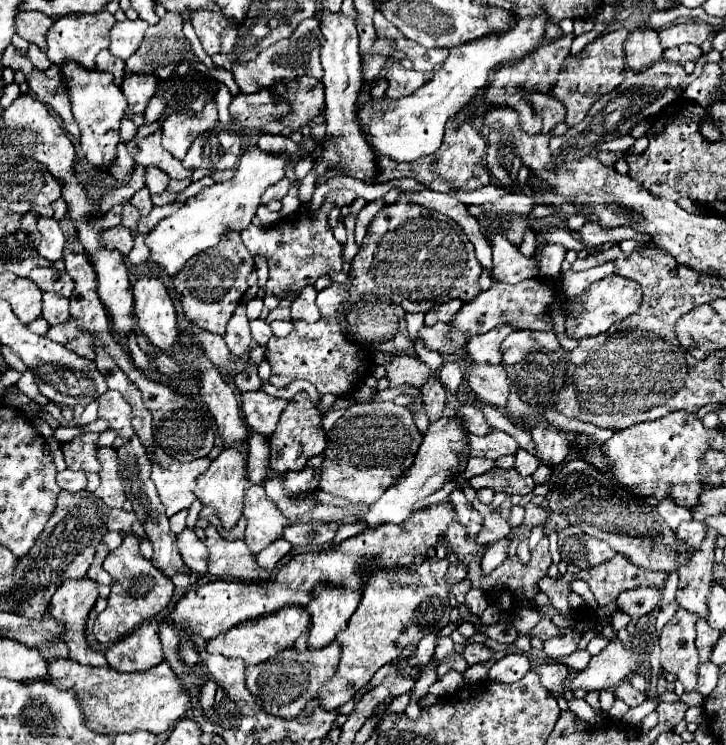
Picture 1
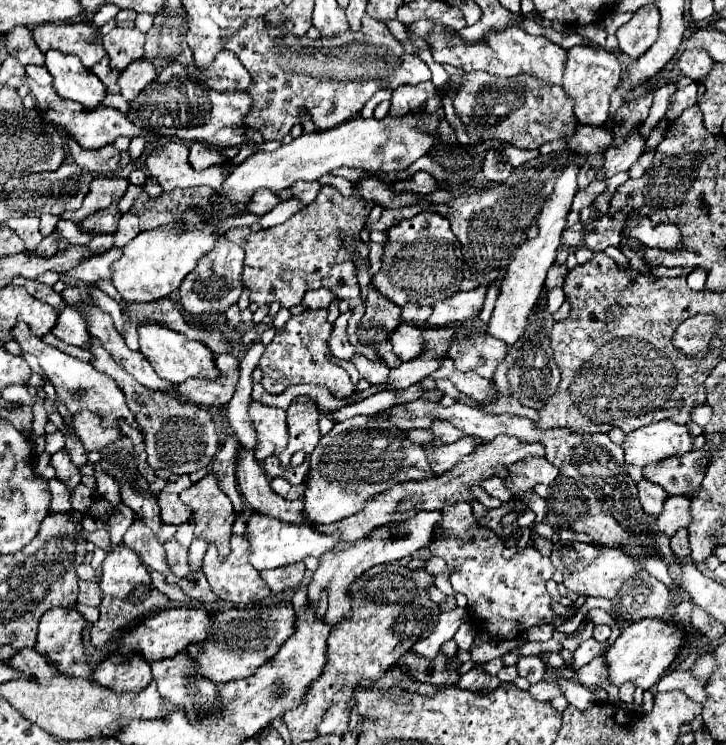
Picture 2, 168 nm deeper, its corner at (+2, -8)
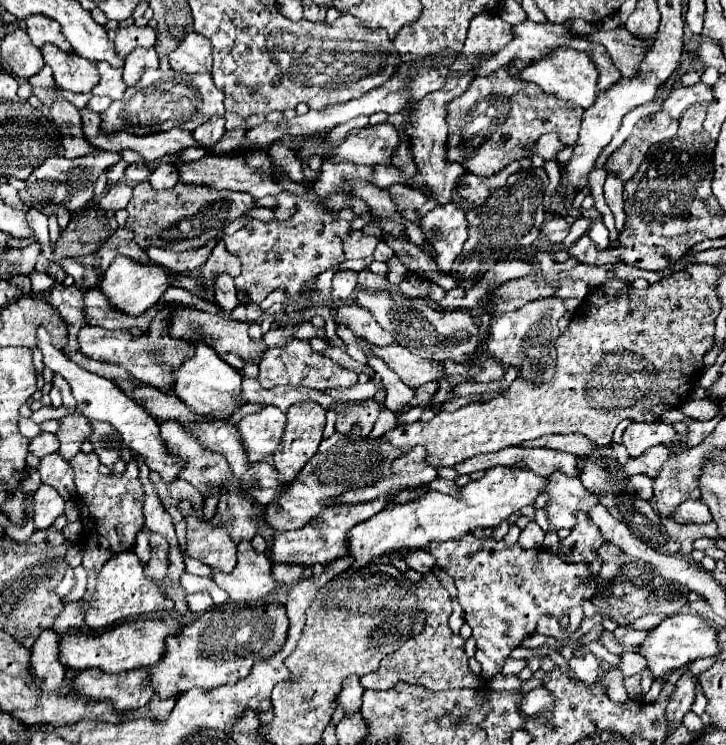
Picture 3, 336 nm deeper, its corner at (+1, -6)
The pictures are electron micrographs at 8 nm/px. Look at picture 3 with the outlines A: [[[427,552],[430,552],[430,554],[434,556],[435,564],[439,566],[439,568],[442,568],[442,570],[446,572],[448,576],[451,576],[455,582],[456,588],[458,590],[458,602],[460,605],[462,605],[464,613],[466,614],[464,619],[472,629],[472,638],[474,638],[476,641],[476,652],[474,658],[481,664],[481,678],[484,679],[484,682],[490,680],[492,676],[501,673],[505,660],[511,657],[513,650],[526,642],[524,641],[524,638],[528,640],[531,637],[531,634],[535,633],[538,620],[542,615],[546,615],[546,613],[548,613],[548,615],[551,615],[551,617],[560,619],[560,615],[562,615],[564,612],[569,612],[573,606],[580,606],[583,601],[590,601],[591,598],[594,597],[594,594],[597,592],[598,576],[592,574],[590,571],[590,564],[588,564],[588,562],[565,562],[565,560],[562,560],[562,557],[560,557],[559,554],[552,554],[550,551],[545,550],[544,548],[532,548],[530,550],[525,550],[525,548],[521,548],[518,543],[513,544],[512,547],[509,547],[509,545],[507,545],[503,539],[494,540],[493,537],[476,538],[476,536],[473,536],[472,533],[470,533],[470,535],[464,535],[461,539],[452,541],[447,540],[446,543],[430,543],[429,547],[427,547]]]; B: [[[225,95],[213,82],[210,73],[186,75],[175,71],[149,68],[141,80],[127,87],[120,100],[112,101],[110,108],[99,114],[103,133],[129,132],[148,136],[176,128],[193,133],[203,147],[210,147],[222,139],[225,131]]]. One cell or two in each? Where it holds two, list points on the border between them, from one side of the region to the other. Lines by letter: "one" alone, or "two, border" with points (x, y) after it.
A: one
B: two, border (224, 116), (212, 115), (193, 132)

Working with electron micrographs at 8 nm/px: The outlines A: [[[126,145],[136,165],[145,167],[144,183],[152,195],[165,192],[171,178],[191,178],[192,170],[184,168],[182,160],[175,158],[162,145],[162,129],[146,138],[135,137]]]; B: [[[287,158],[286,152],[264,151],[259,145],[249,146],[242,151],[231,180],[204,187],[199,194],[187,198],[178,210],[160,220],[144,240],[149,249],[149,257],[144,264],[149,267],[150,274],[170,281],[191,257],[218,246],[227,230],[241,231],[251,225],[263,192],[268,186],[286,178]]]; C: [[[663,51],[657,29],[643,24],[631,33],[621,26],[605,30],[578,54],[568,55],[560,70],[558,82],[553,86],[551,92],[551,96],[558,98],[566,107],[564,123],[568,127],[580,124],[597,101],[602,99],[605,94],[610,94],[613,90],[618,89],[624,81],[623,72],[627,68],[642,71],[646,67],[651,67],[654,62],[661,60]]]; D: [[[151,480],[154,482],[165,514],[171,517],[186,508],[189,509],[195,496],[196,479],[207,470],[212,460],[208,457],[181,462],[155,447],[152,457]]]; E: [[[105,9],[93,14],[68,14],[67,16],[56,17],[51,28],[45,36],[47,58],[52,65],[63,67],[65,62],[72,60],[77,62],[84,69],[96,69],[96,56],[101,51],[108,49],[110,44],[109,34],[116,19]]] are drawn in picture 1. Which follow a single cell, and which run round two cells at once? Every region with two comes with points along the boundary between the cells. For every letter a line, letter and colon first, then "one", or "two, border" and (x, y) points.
A: two, border (145, 167), (147, 165), (155, 165), (170, 178)
B: one
C: two, border (630, 33), (625, 38), (623, 44), (624, 61), (627, 67)
D: one
E: one

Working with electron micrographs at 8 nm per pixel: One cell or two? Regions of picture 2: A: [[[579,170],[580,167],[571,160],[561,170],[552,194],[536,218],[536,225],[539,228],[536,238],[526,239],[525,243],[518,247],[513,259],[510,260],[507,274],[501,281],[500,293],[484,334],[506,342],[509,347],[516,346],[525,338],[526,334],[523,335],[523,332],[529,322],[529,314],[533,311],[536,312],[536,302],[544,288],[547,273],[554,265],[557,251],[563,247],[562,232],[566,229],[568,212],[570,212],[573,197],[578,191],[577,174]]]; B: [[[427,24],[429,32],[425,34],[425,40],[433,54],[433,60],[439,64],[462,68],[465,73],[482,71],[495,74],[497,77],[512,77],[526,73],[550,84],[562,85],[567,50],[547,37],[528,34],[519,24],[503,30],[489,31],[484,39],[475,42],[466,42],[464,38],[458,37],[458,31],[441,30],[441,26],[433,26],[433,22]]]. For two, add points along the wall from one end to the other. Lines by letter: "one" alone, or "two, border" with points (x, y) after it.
A: one
B: one

